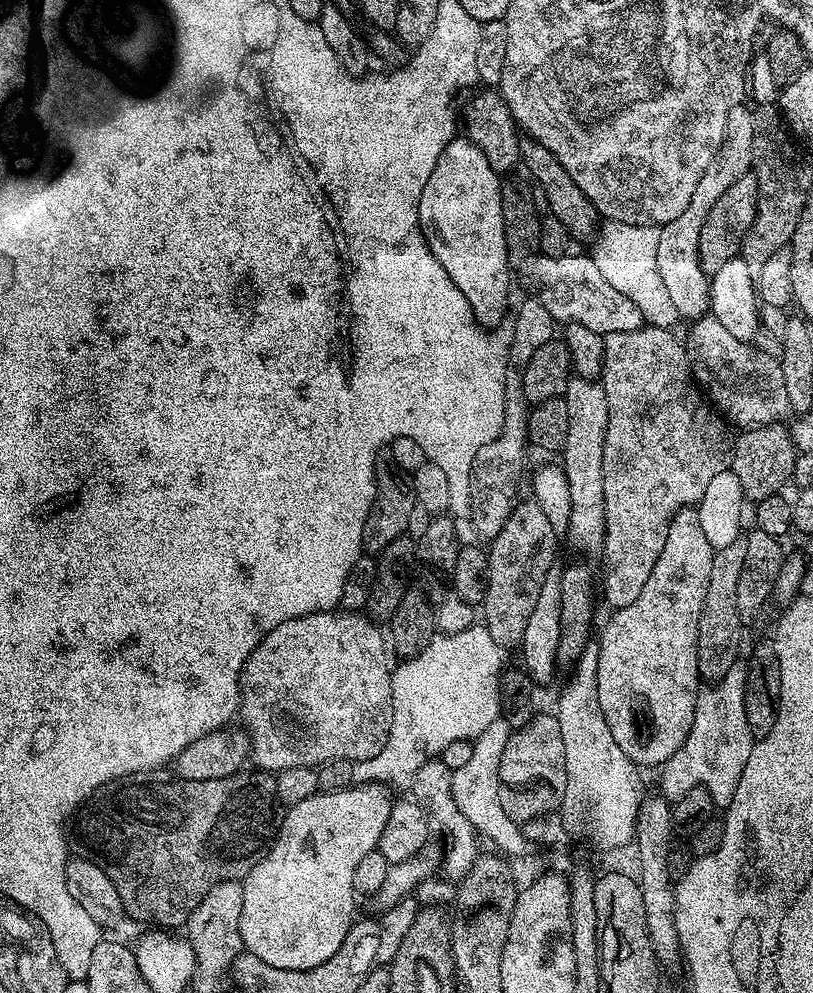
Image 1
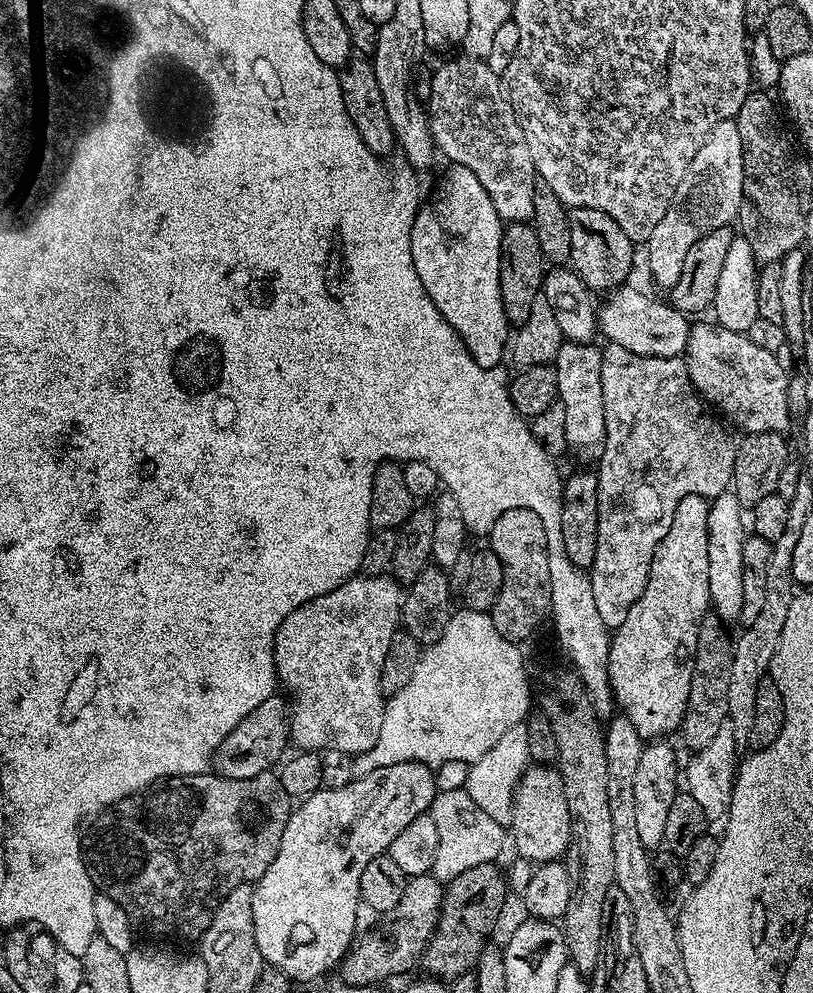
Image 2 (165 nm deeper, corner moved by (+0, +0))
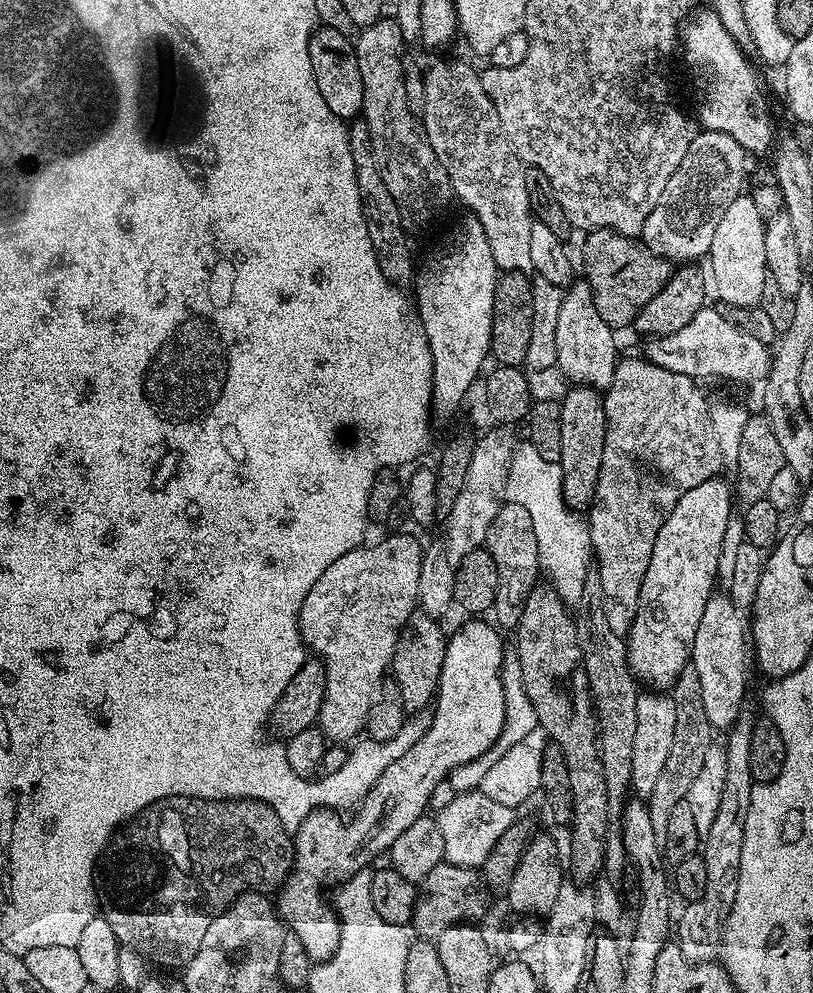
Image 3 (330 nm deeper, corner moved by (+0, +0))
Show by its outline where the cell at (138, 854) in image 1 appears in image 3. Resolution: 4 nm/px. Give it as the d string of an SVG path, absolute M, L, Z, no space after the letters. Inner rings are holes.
M168 796L164 800L154 802L149 808L143 808L137 816L131 817L113 835L98 868L96 880L98 908L104 920L110 922L110 926L114 926L114 934L121 948L136 951L149 965L161 964L164 968L180 970L185 964L191 962L194 954L198 954L202 946L202 938L206 938L206 930L210 930L210 922L214 922L219 912L231 906L243 892L275 893L287 880L293 859L293 837L282 826L278 814L274 814L269 804L264 804L260 800L196 800L192 796Z

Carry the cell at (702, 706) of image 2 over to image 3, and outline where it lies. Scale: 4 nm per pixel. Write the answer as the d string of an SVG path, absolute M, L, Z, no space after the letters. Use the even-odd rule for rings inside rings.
M686 667L670 689L670 695L676 707L674 722L674 742L670 746L670 754L666 758L666 767L658 778L658 786L654 786L654 794L647 797L647 823L654 826L654 838L663 841L666 834L666 818L670 818L670 810L678 806L678 802L687 797L690 786L694 786L694 778L702 770L702 762L706 759L706 750L714 742L714 729L706 718L706 710L702 706L702 686L698 684L698 674L693 668Z

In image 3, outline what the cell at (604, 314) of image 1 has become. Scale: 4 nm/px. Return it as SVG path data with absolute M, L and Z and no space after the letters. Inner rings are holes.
M715 306L698 310L698 314L694 314L686 326L682 326L682 330L649 339L647 344L646 356L651 363L693 378L725 376L728 380L752 384L755 380L763 381L772 364L769 345L762 343L752 333L734 326L725 318L723 311Z

